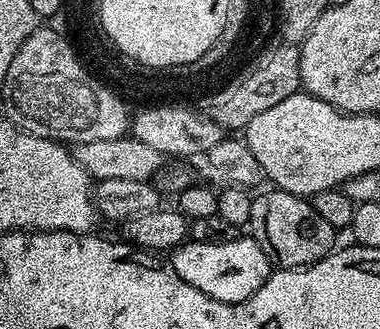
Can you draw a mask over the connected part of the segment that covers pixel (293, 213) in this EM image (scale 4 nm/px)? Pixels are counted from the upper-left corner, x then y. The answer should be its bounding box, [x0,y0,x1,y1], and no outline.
[248,189,335,269]

